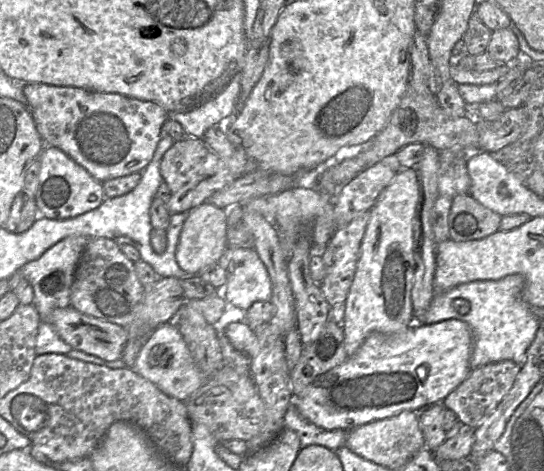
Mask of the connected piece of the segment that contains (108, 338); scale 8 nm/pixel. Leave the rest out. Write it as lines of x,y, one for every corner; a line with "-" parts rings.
71,305
64,308
55,308
49,315
49,321
58,335
73,349
95,355
107,361
113,361
122,357
125,345
128,341
126,328
87,314
84,314

